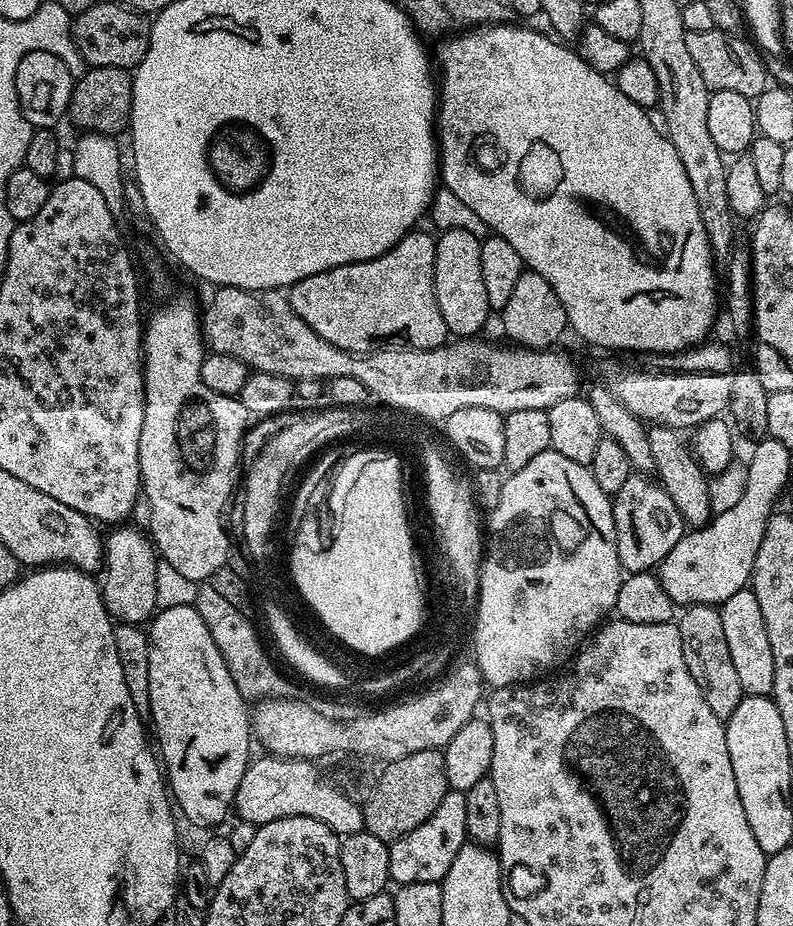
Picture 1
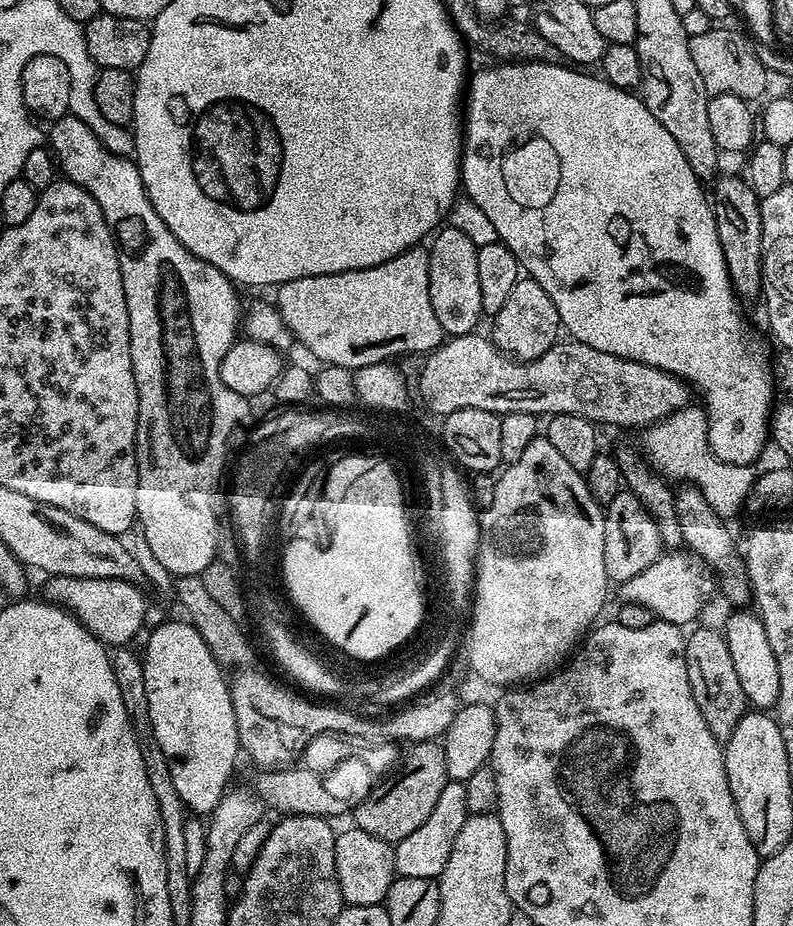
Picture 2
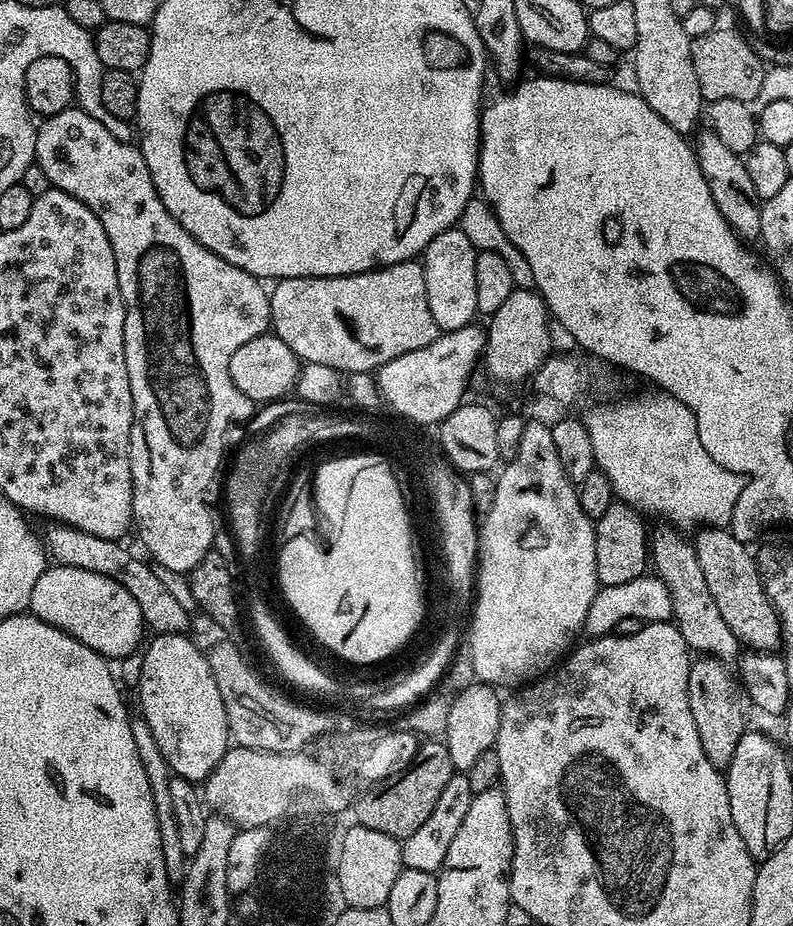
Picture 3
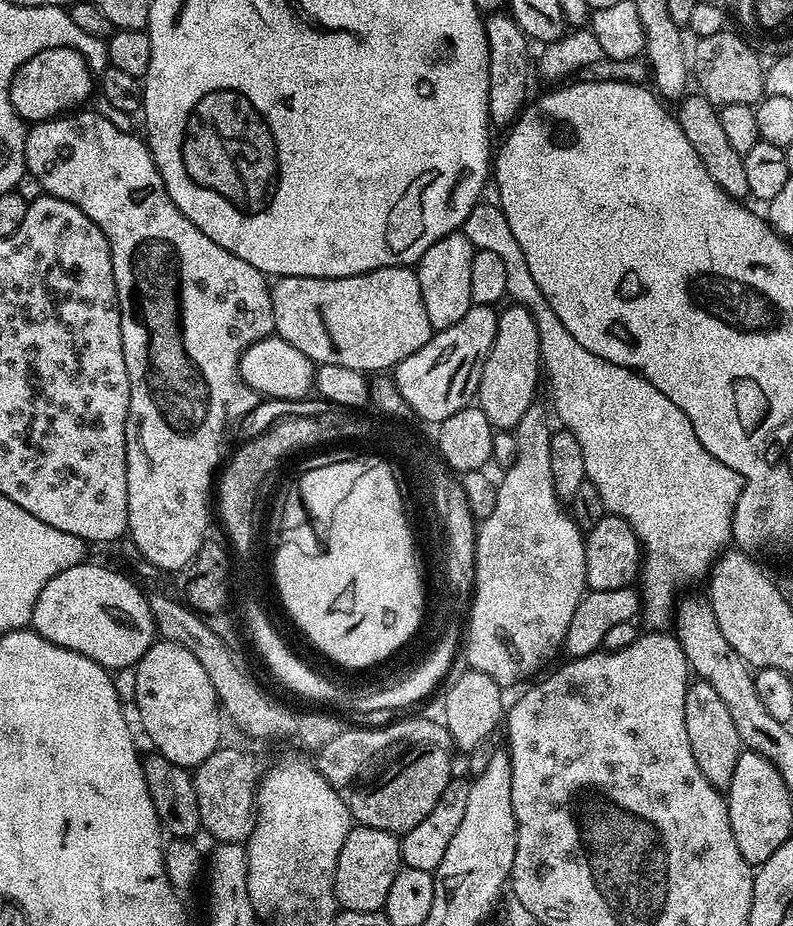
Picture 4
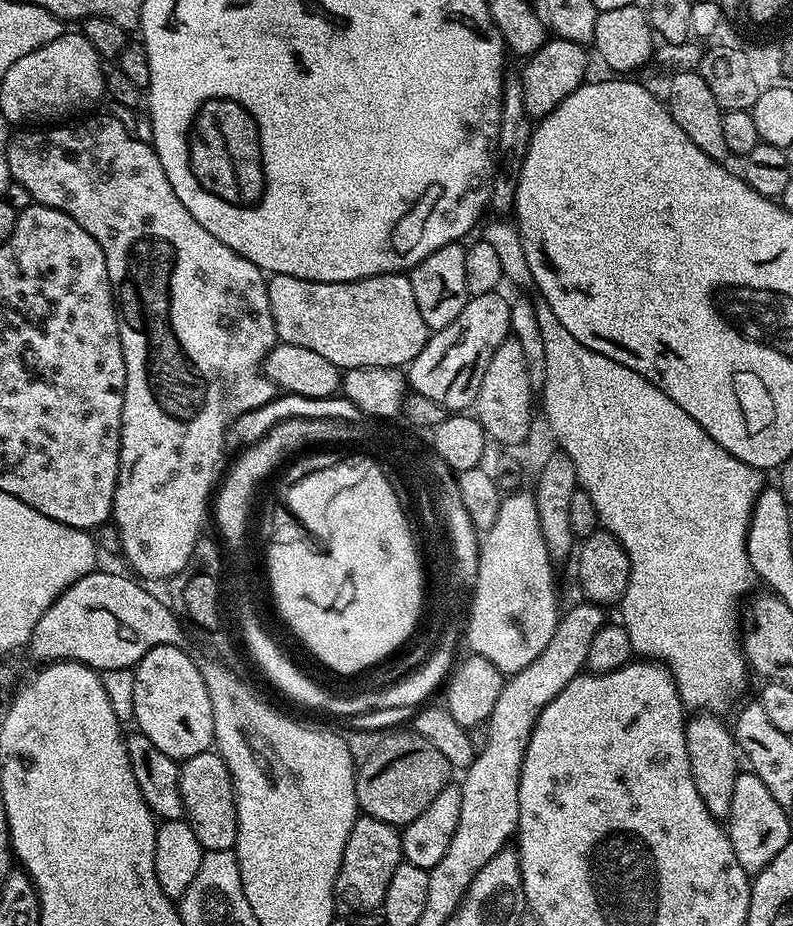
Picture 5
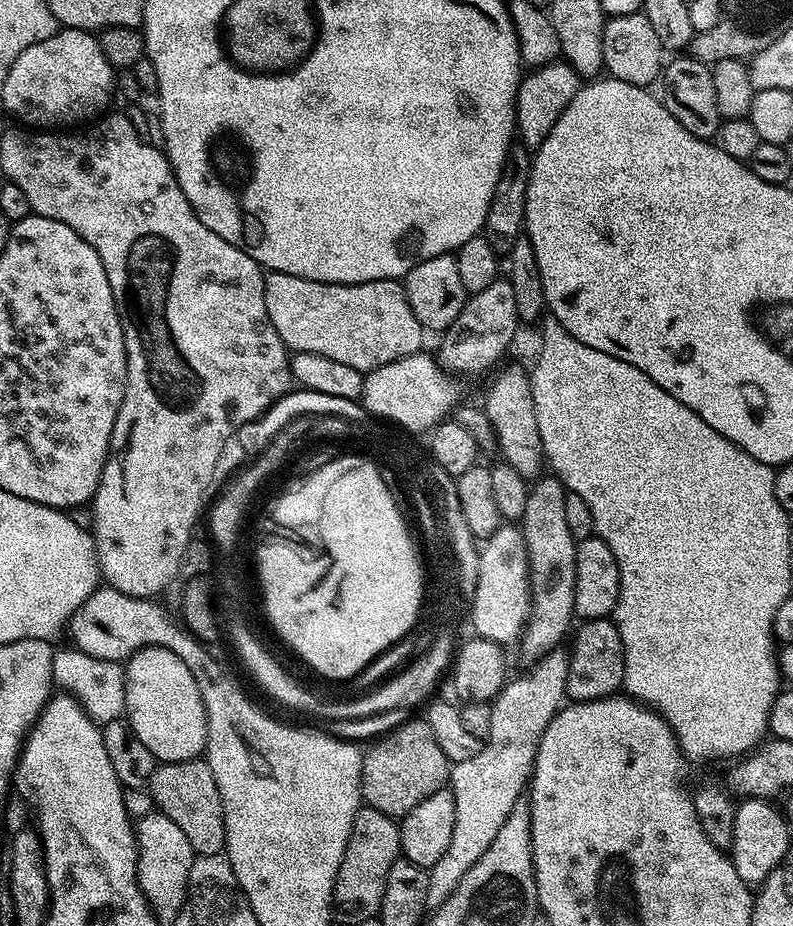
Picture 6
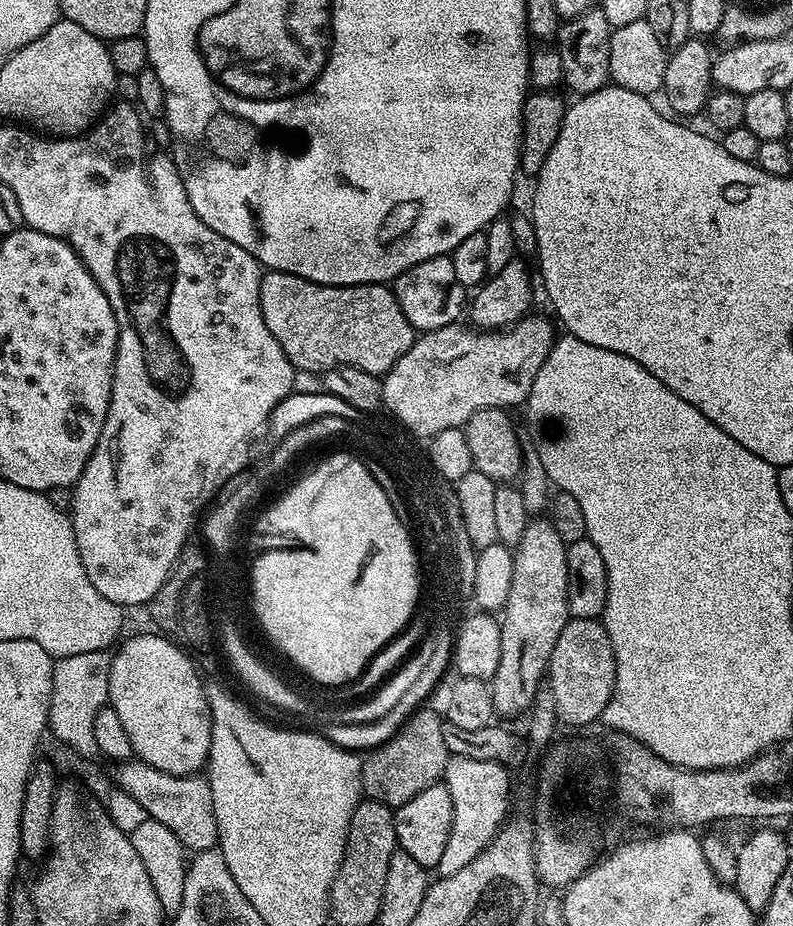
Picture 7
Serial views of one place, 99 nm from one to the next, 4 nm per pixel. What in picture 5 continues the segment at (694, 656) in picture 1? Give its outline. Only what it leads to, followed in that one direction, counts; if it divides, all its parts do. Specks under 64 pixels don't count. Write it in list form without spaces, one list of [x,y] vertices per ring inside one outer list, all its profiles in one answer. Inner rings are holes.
[[[700,710],[687,717],[684,733],[686,734],[686,754],[690,758],[690,774],[694,778],[694,787],[698,789],[698,795],[702,797],[702,802],[706,802],[706,810],[715,820],[727,821],[730,814],[730,806],[734,802],[734,782],[738,775],[736,768],[736,756],[738,760],[738,745],[736,737],[732,735],[731,727],[727,723],[715,720],[713,713],[708,710]]]

